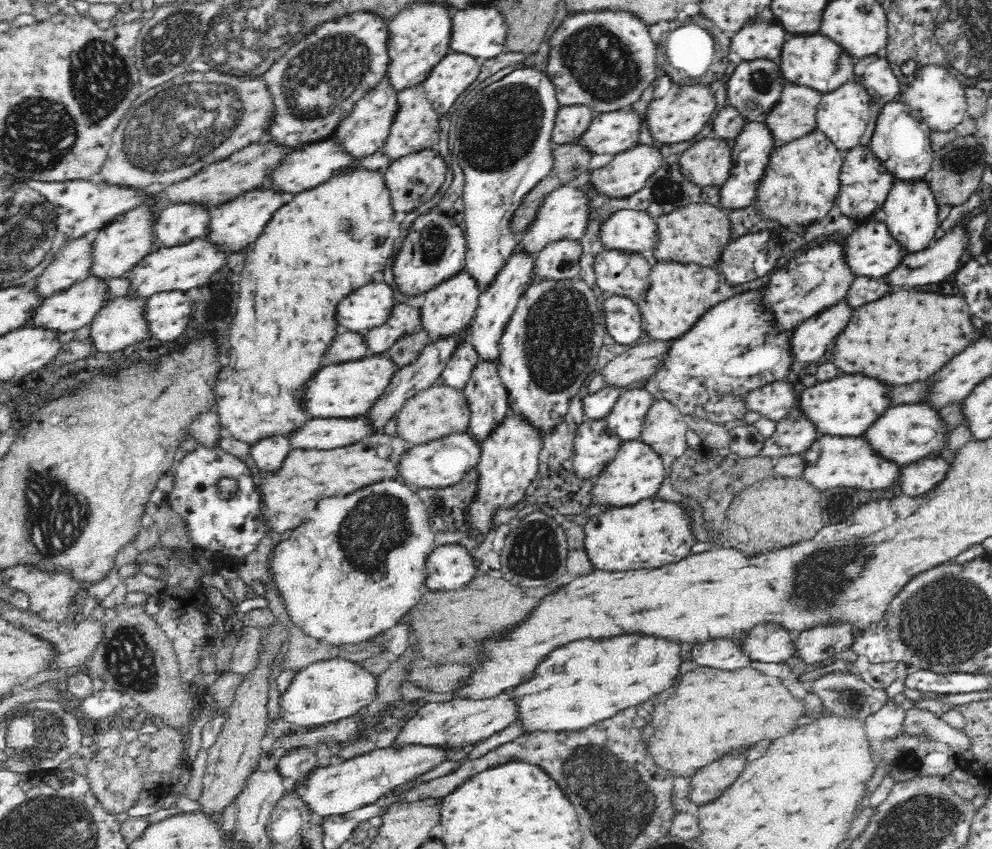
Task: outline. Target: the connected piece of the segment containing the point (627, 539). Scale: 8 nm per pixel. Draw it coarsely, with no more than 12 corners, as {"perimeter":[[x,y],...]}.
{"perimeter":[[646,499],[590,518],[595,569],[656,568],[692,554],[684,502]]}

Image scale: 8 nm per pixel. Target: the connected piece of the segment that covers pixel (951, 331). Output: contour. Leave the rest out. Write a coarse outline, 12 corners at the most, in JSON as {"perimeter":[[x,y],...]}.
{"perimeter":[[900,288],[830,346],[844,374],[910,384],[974,340],[958,296]]}

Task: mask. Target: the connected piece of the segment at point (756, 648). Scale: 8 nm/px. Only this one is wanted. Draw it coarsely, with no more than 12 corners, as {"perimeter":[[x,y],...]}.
{"perimeter":[[782,624],[752,628],[742,642],[758,662],[797,655],[796,631]]}

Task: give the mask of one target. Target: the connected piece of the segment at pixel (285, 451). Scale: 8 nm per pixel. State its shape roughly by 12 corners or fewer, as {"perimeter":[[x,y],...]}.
{"perimeter":[[275,436],[251,444],[261,471],[274,474],[292,447],[289,437]]}

